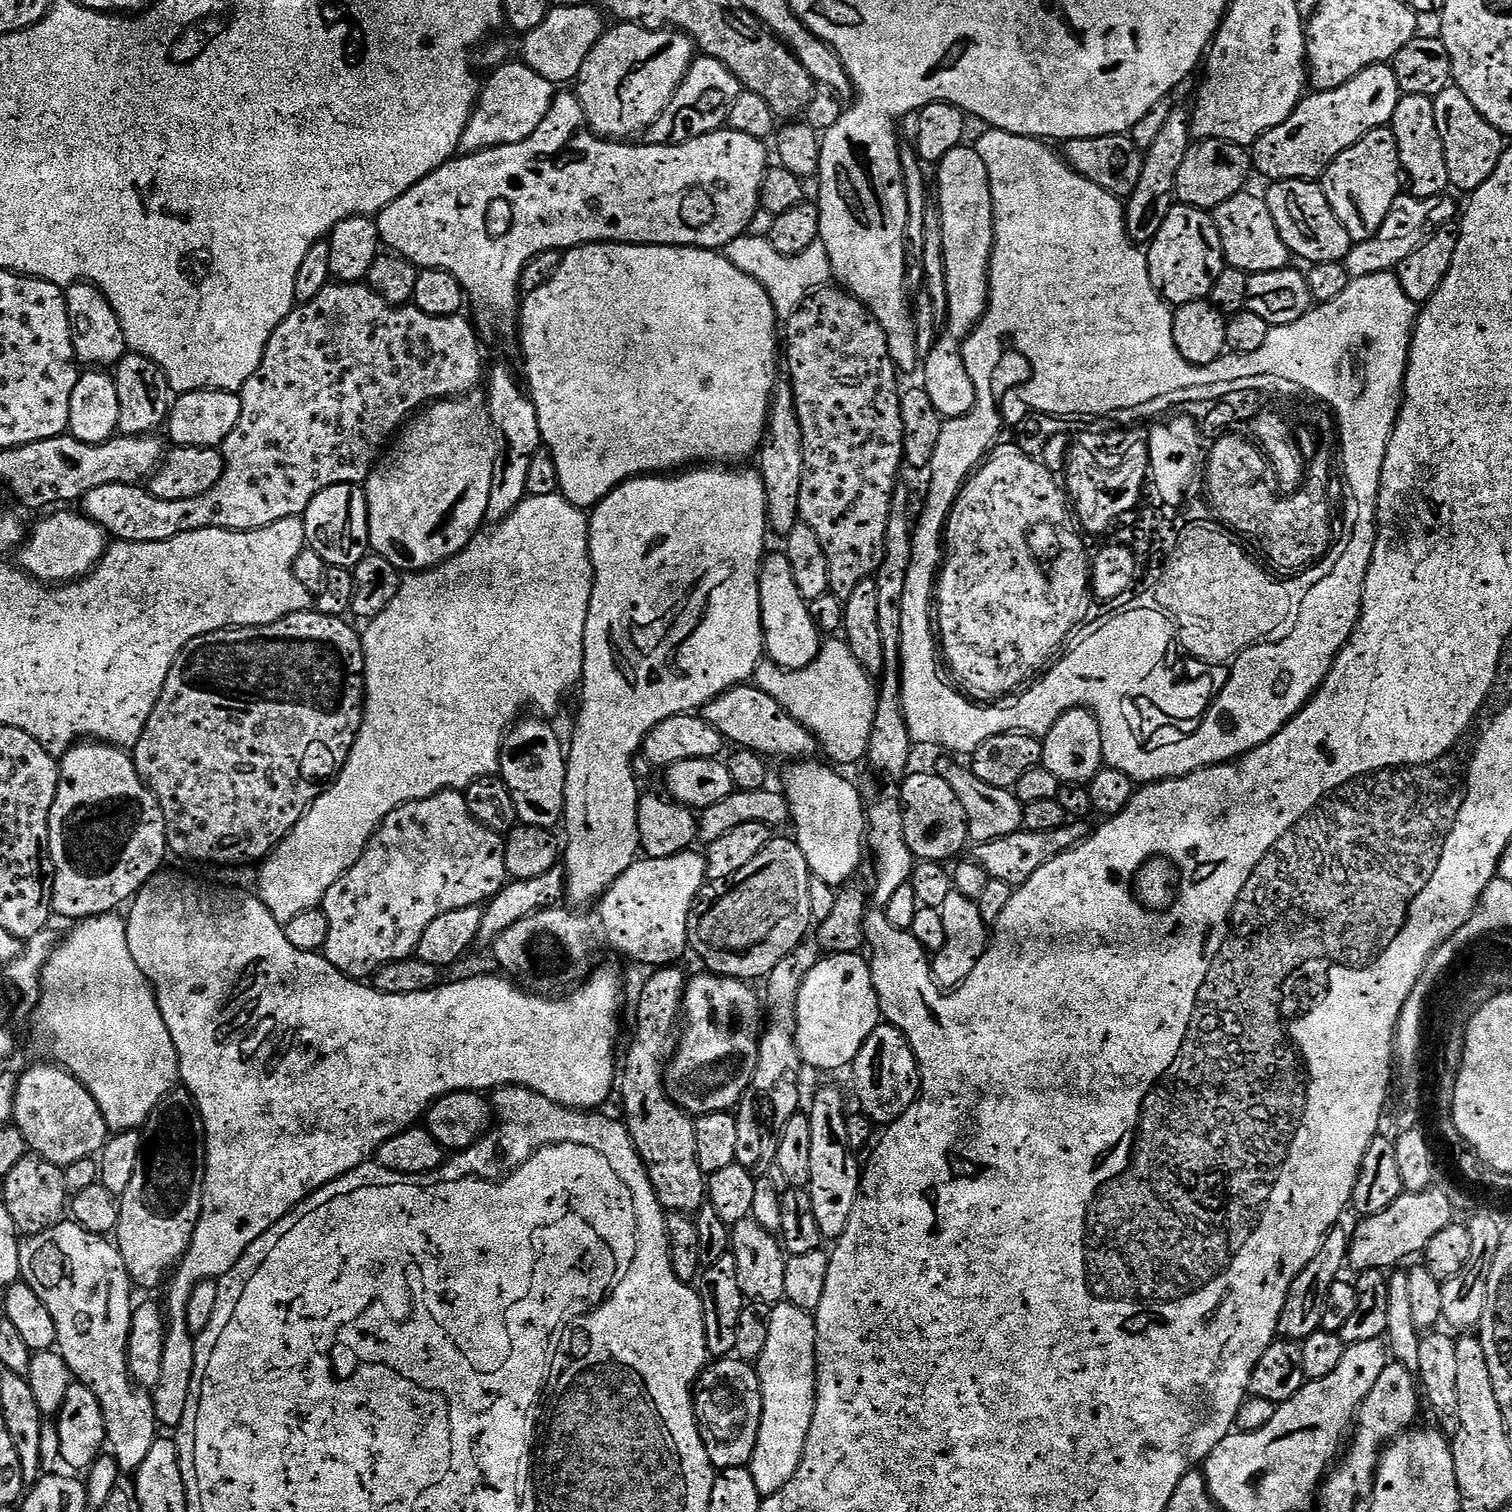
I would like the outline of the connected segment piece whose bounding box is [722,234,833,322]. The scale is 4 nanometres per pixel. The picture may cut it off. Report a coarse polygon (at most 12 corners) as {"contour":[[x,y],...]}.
{"contour":[[763,235],[722,249],[786,322],[833,279],[826,246],[778,254]]}

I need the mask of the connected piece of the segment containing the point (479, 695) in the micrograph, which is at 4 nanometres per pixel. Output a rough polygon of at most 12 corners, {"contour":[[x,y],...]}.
{"contour":[[525,496],[367,621],[346,766],[259,865],[321,907],[584,674],[589,517]]}

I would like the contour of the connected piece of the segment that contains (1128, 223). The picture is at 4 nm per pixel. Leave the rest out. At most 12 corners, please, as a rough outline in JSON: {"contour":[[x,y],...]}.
{"contour":[[1173,107],[1143,153],[1124,204],[1128,239],[1147,246],[1176,200],[1193,143],[1187,107]]}

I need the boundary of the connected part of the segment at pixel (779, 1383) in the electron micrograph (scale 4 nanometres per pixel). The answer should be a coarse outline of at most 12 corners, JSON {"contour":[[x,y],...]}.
{"contour":[[772,1308],[758,1364],[761,1497],[794,1478],[816,1405],[816,1322]]}

